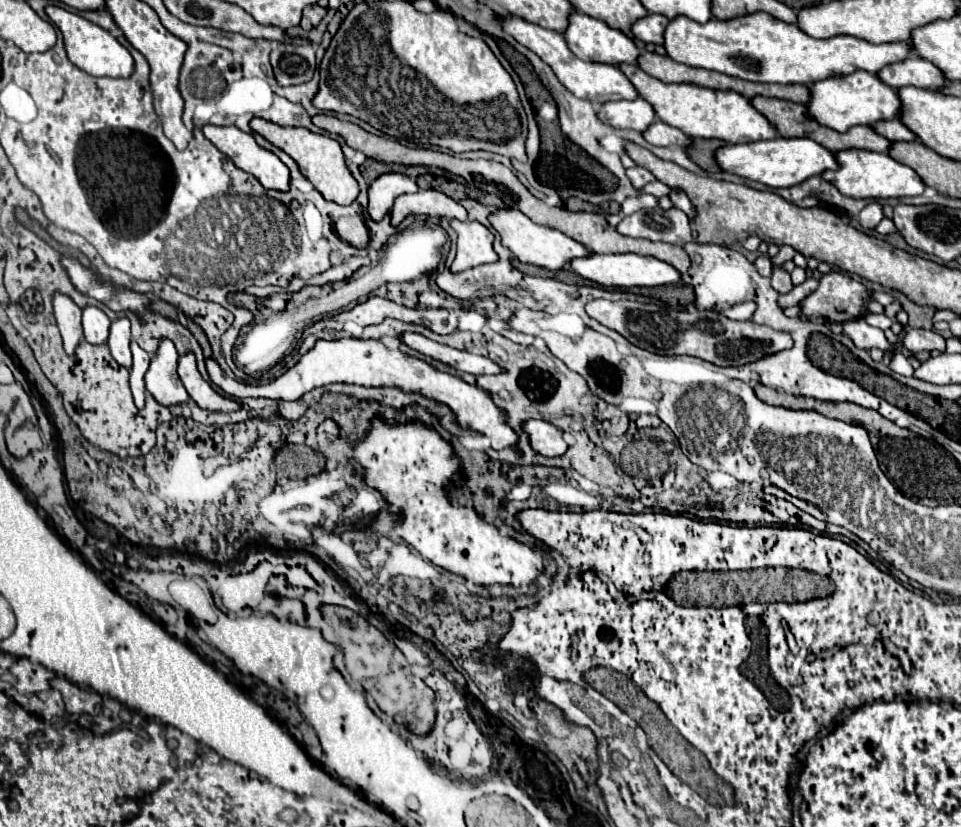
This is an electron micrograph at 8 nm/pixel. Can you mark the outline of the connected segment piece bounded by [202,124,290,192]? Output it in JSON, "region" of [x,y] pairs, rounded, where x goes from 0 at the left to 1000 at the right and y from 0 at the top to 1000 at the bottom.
{"region":[[[221,150],[212,152],[210,157],[212,157],[212,164],[214,164],[227,181],[231,181],[237,191],[241,191],[241,196],[243,196],[250,206],[260,208],[275,227],[279,227],[279,230],[285,227],[285,230],[300,232],[300,227],[302,227],[302,206],[300,206],[300,201],[298,201],[285,184],[268,177],[262,162],[256,162],[256,160],[252,160],[250,155],[246,155],[246,152],[221,152]]]}

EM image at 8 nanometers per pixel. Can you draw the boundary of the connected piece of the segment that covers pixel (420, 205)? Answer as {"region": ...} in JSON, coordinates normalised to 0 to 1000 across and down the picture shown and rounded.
{"region":[[[437,230],[431,235],[418,235],[408,252],[408,273],[414,273],[427,259],[443,259],[466,266],[487,266],[487,256],[472,239],[456,230]]]}

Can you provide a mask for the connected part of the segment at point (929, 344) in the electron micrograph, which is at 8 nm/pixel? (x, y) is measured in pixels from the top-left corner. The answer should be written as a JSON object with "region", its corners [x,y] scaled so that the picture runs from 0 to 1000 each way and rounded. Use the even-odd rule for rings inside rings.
{"region":[[[939,392],[941,397],[941,418],[947,426],[957,426],[957,423],[978,423],[982,426],[982,409],[976,401],[970,399],[957,399],[957,397],[949,397],[945,392]]]}

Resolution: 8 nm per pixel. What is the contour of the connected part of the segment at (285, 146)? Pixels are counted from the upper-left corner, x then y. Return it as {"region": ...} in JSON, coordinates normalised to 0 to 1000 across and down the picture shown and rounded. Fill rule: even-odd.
{"region":[[[264,143],[260,148],[260,152],[262,152],[264,160],[273,162],[279,172],[293,179],[300,189],[304,189],[306,196],[310,198],[312,208],[327,222],[327,227],[339,242],[350,244],[350,247],[366,247],[370,242],[370,237],[375,232],[375,225],[360,201],[360,193],[358,193],[358,186],[356,186],[356,179],[354,179],[352,169],[345,169],[343,164],[337,164],[337,162],[327,162],[320,155],[289,152],[289,150],[273,145],[273,143]]]}

